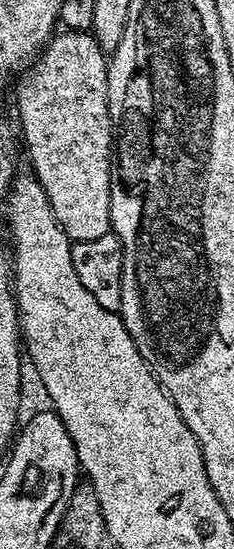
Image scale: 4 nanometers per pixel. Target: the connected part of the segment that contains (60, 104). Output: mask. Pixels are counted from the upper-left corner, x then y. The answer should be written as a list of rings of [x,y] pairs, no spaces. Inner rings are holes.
[[[61,30],[17,84],[17,116],[29,147],[32,175],[43,186],[59,226],[73,242],[111,232],[115,129],[109,117],[108,77],[107,54],[97,39],[89,32]]]

